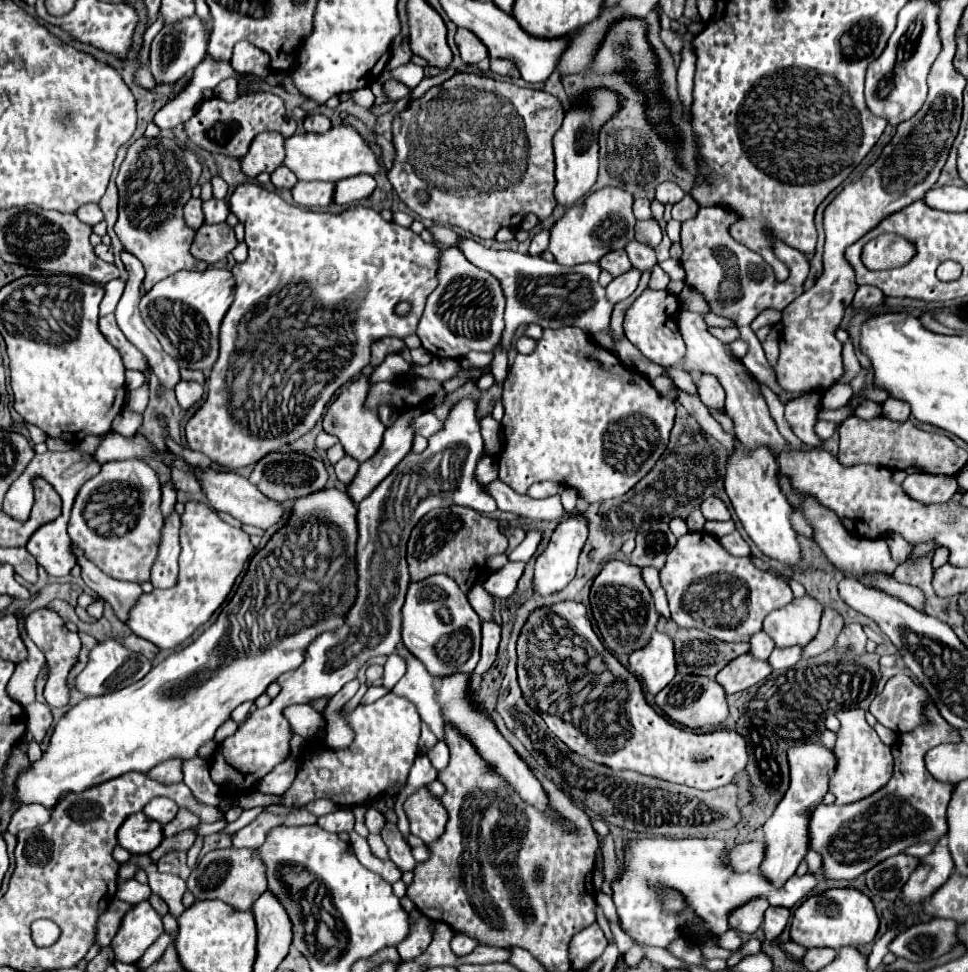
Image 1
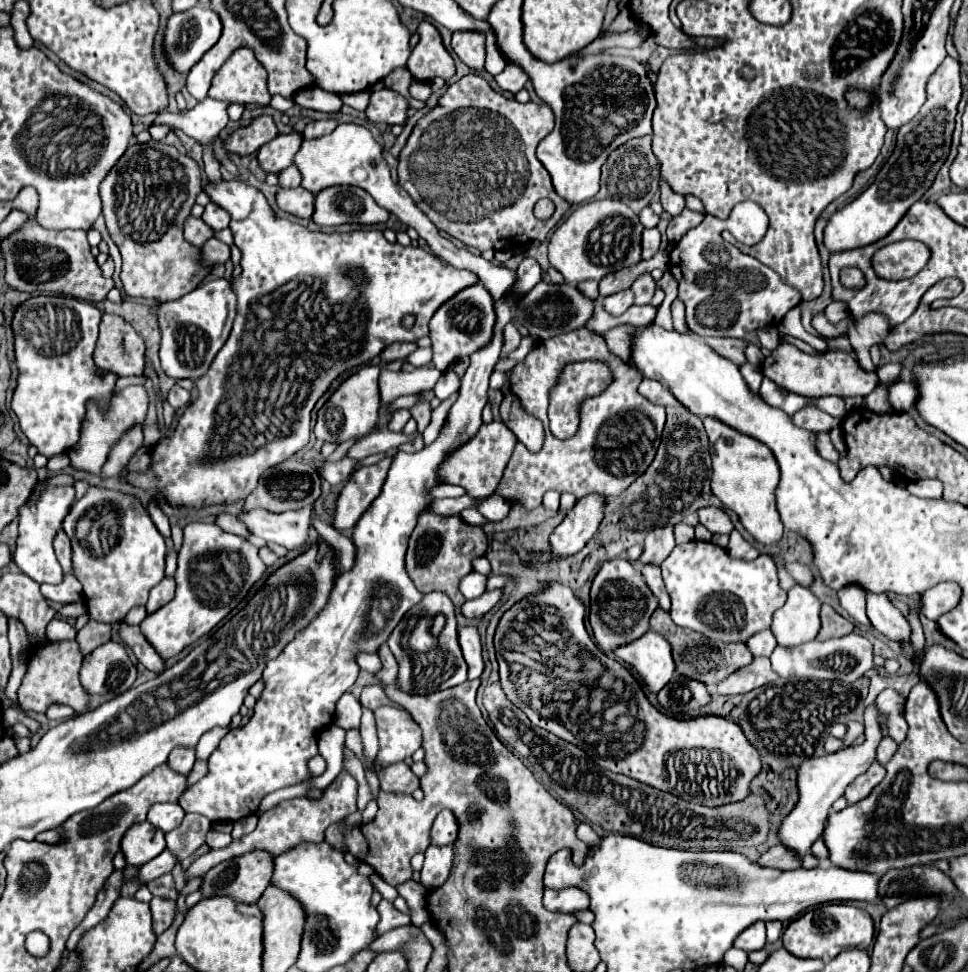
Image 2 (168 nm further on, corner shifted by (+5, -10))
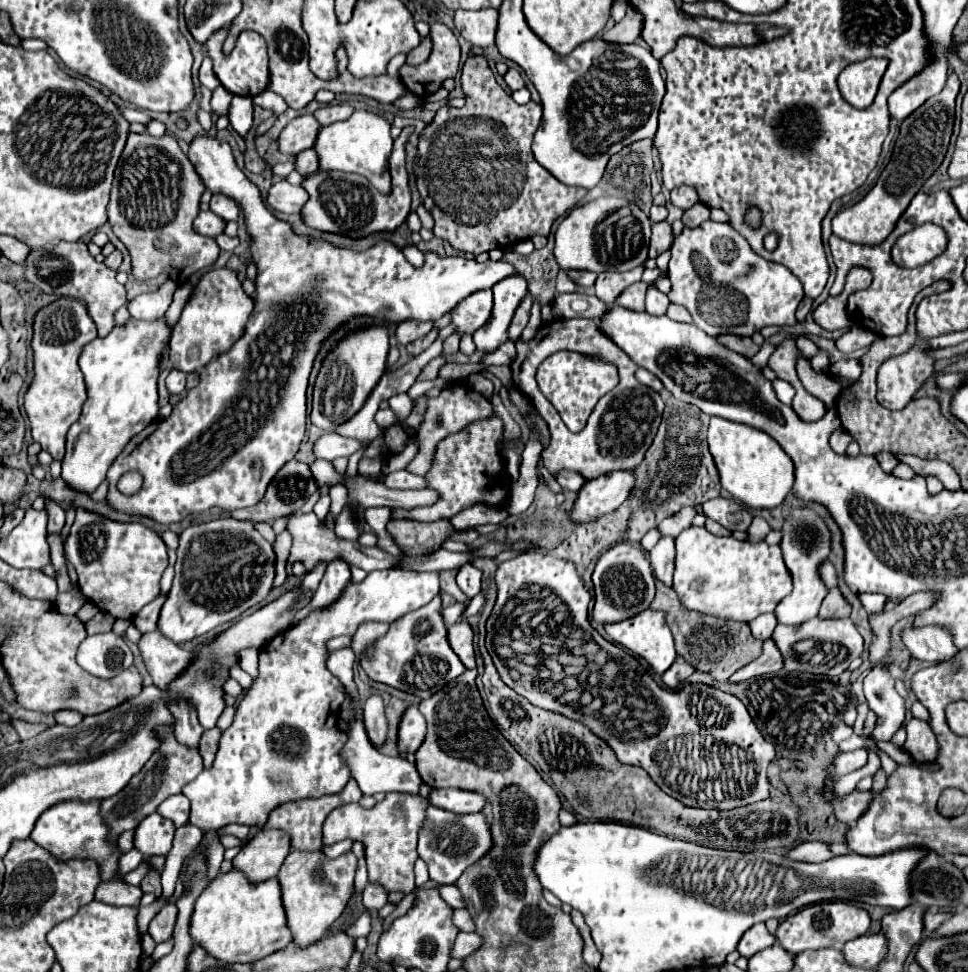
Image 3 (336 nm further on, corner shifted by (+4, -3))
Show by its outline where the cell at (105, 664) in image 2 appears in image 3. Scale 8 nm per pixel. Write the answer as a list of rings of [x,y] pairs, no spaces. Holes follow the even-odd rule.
[[[115,632],[93,634],[81,642],[77,664],[89,674],[109,680],[133,664],[133,654],[125,640]]]

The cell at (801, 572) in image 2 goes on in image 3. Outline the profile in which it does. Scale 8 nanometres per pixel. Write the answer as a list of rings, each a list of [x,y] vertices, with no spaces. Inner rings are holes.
[[[825,560],[821,566],[819,566],[819,578],[823,580],[823,584],[827,588],[835,588],[837,586],[837,576],[835,576],[835,568],[829,560]]]

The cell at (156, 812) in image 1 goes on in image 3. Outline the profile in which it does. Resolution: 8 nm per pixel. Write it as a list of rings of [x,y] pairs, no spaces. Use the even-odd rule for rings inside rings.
[[[183,794],[169,796],[169,800],[159,804],[157,814],[161,814],[167,820],[171,820],[175,826],[187,824],[187,820],[189,820],[189,800]]]

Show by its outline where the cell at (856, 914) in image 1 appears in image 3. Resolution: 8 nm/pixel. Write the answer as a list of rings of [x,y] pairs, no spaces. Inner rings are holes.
[[[833,900],[833,902],[819,902],[819,904],[811,904],[803,910],[799,910],[797,914],[785,918],[775,936],[779,938],[781,946],[785,950],[789,950],[791,954],[799,954],[799,952],[805,952],[805,950],[819,950],[819,948],[835,948],[835,950],[841,950],[845,946],[845,942],[853,940],[853,938],[859,938],[863,934],[869,932],[869,912],[855,906],[855,904],[849,904],[849,902],[843,902],[843,900]]]

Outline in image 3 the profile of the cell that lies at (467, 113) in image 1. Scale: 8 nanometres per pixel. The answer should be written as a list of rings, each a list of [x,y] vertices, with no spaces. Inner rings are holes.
[[[471,56],[461,70],[461,88],[465,92],[465,106],[443,106],[437,110],[431,124],[427,124],[419,136],[417,162],[413,168],[415,186],[421,194],[423,206],[435,220],[435,236],[447,240],[453,248],[473,252],[489,252],[493,248],[509,248],[519,240],[535,234],[547,236],[553,222],[567,210],[579,204],[579,188],[561,184],[551,176],[531,154],[533,134],[541,124],[543,108],[537,102],[517,104],[497,80],[483,56]]]

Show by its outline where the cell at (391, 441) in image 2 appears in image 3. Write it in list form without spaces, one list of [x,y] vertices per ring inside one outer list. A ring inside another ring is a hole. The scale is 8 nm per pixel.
[[[325,432],[317,442],[315,442],[315,456],[323,460],[335,460],[335,458],[349,458],[357,450],[361,450],[365,444],[361,440],[345,438],[339,436],[337,432]]]

